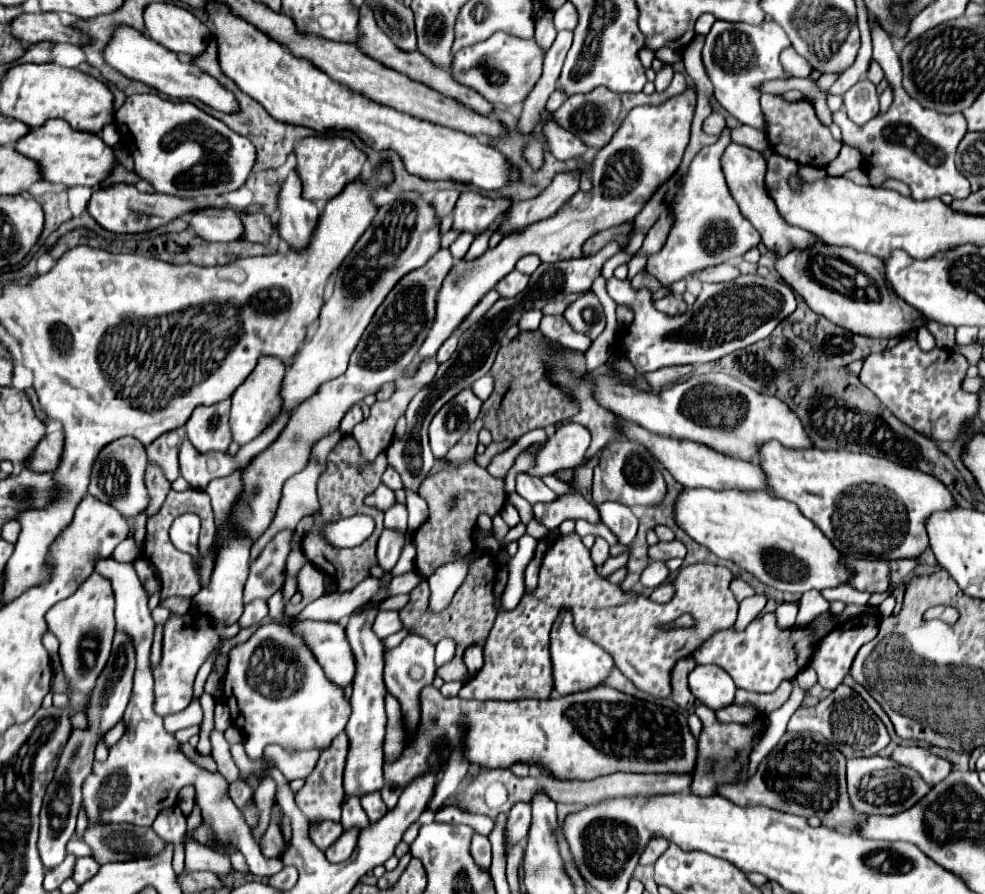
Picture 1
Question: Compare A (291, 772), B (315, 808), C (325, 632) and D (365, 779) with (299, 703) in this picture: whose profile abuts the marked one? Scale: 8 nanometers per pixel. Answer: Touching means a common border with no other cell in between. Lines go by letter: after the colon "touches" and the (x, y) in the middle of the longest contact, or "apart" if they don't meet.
A: touches (269, 744)
B: touches (332, 739)
C: touches (311, 653)
D: touches (349, 715)

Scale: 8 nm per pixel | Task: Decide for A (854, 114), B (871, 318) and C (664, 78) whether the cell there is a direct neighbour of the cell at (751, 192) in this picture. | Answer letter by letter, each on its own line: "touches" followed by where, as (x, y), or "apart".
A: apart
B: touches (799, 250)
C: apart

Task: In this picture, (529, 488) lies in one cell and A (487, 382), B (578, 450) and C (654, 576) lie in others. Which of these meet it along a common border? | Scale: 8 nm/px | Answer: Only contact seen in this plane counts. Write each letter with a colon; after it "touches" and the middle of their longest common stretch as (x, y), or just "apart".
A: apart
B: touches (534, 475)
C: apart

